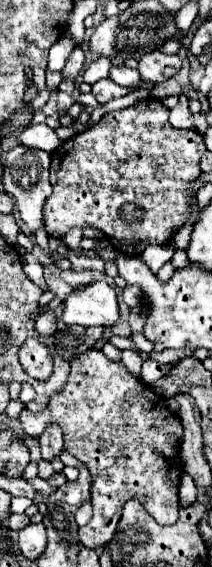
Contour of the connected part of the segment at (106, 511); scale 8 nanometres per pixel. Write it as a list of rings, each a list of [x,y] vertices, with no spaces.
[[[90,348],[72,360],[70,376],[64,390],[50,398],[48,408],[40,414],[20,412],[20,422],[26,434],[38,438],[46,424],[56,422],[64,432],[64,448],[74,454],[82,464],[88,466],[92,474],[92,520],[78,530],[80,542],[86,548],[102,548],[108,544],[116,532],[122,508],[130,498],[136,498],[152,514],[158,524],[174,524],[178,520],[178,486],[182,476],[180,444],[182,444],[182,424],[180,418],[168,408],[166,398],[156,394],[148,384],[128,372],[124,362],[116,362],[104,356],[102,350]]]

